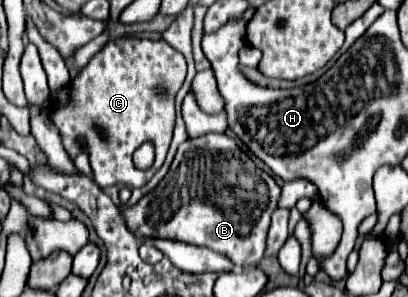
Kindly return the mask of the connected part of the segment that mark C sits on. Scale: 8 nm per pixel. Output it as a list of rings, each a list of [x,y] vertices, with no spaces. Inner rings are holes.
[[[117,38],[109,40],[89,62],[79,70],[75,78],[69,82],[69,100],[63,106],[49,110],[49,120],[59,128],[63,146],[73,160],[79,154],[79,146],[75,144],[77,136],[85,136],[91,168],[99,188],[107,188],[113,184],[125,184],[129,188],[143,186],[163,164],[165,154],[171,144],[171,132],[175,126],[175,94],[181,88],[187,74],[185,58],[175,49],[171,48],[165,40],[141,40],[141,38]],[[163,88],[165,94],[157,90]],[[147,140],[157,142],[157,156],[153,166],[147,172],[141,172],[133,166],[133,152]]]

